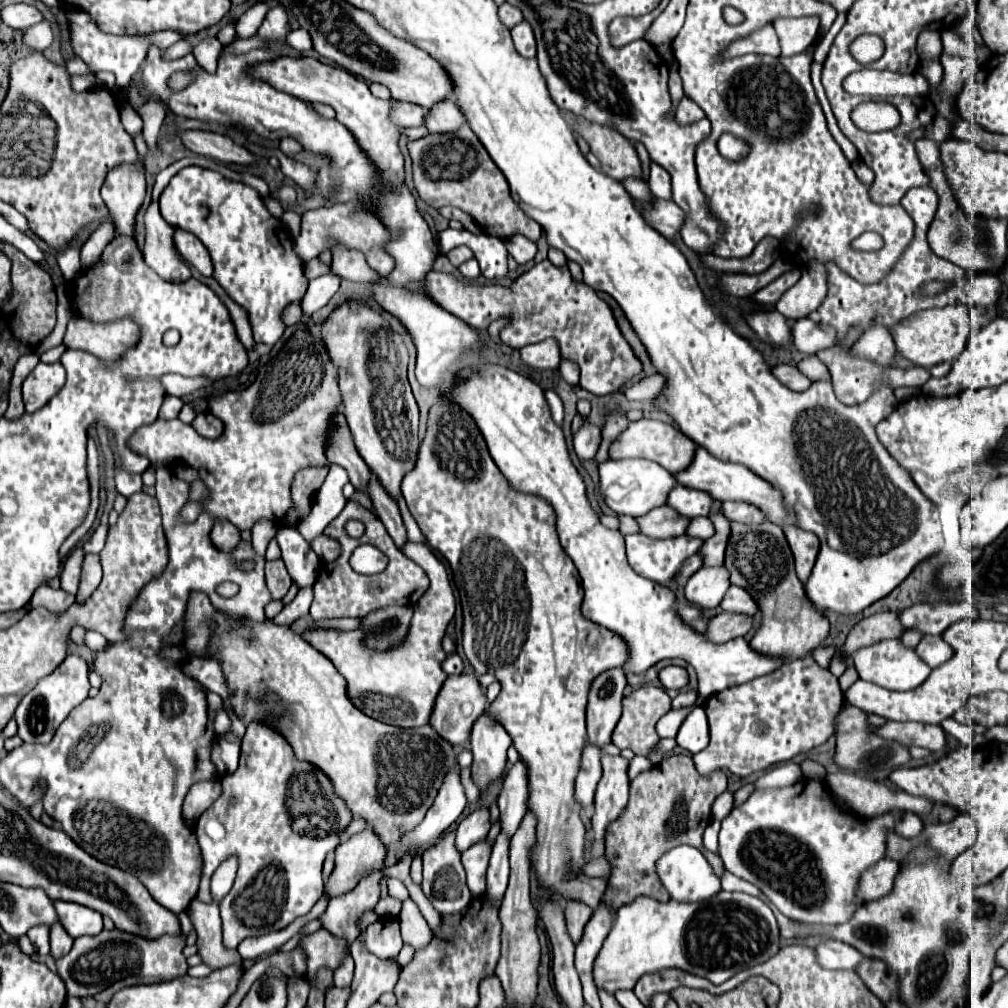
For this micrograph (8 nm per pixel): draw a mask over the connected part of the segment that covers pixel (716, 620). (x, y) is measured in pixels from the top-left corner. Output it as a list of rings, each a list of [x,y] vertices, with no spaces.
[[[720,613],[710,619],[710,627],[706,629],[706,639],[712,643],[726,643],[736,637],[744,637],[752,627],[750,615],[740,613]]]

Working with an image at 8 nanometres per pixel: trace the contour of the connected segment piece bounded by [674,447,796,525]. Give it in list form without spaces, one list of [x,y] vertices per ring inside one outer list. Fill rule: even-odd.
[[[698,447],[696,453],[694,453],[692,463],[682,473],[674,473],[674,479],[676,479],[678,485],[690,487],[690,489],[702,489],[702,491],[706,491],[708,495],[712,495],[718,501],[746,501],[746,503],[752,503],[752,505],[760,507],[768,515],[768,521],[772,521],[772,523],[796,525],[790,509],[782,501],[782,493],[776,487],[772,487],[768,481],[754,475],[744,465],[720,461],[714,455],[710,455],[706,449]]]

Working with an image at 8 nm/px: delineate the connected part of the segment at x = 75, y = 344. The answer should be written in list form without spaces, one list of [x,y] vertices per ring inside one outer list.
[[[72,317],[64,335],[64,345],[70,349],[90,351],[105,361],[116,361],[138,343],[140,329],[136,323],[122,319],[118,323],[90,323],[86,319]]]

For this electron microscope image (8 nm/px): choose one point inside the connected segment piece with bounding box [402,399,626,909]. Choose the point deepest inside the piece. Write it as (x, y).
(522, 622)

